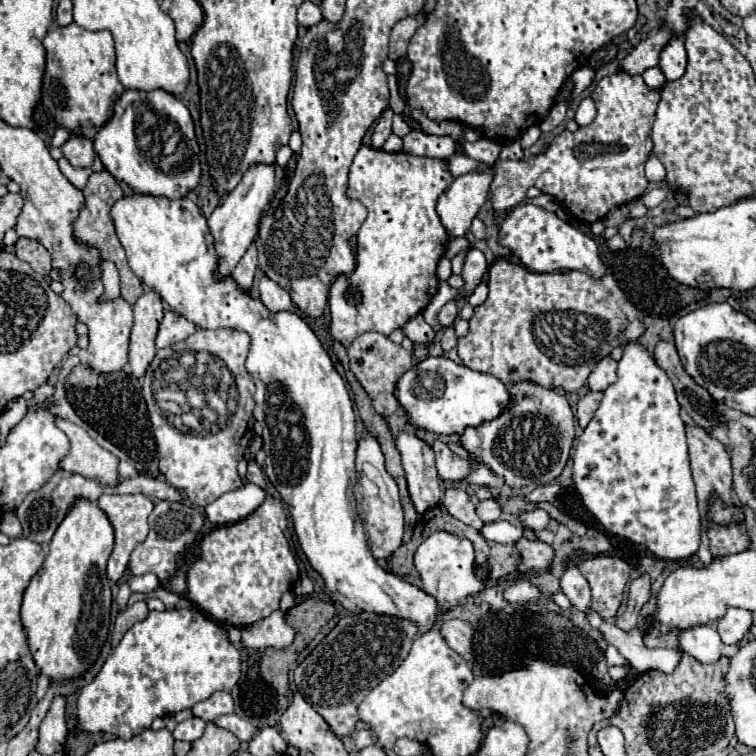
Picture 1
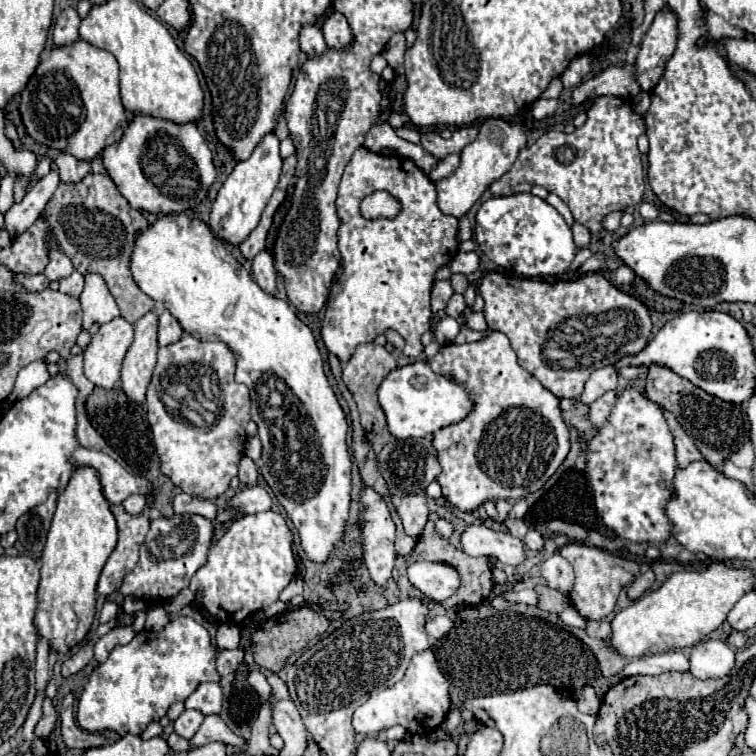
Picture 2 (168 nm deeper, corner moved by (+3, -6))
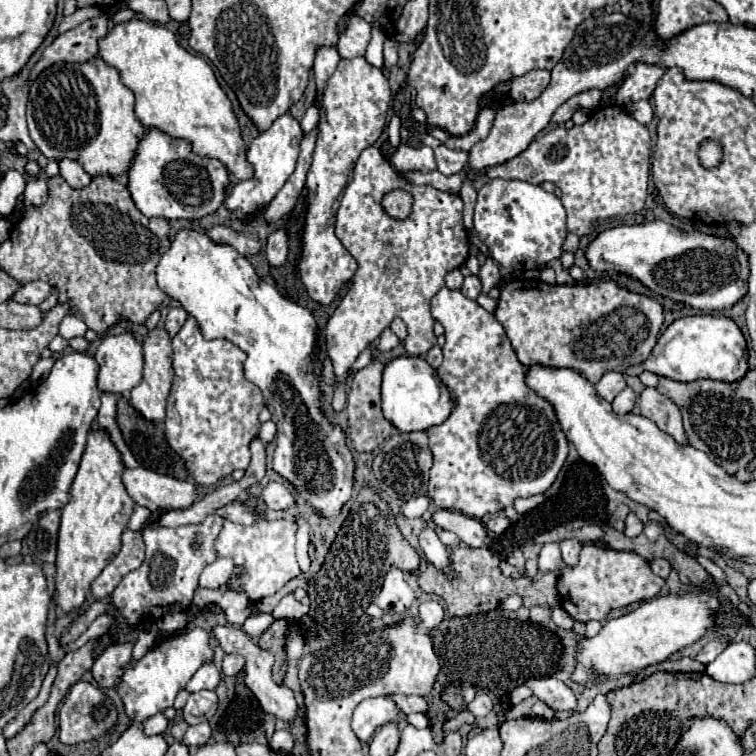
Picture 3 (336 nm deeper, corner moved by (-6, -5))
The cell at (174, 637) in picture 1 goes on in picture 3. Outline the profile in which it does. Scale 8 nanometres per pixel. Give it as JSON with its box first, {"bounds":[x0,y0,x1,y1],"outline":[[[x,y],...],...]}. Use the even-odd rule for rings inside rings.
{"bounds":[117,627,213,723],"outline":[[[201,627],[177,633],[163,643],[155,645],[153,649],[147,651],[147,655],[135,663],[127,665],[123,679],[117,687],[117,693],[123,699],[125,713],[131,721],[143,723],[147,717],[155,713],[163,713],[167,707],[173,705],[175,695],[185,689],[189,677],[201,667],[201,661],[211,661],[213,659],[213,649],[209,645],[209,633]]]}

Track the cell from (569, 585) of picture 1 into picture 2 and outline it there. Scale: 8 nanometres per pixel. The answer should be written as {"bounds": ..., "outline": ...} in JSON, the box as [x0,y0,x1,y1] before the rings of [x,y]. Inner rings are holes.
{"bounds":[542,552,574,594],"outline":[[[558,552],[542,562],[542,576],[546,578],[550,588],[560,590],[562,594],[570,594],[574,586],[574,570],[566,558],[562,558]]]}

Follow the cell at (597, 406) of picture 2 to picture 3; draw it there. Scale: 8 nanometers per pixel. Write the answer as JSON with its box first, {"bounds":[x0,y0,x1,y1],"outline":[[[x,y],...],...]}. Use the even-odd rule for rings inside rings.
{"bounds":[613,387,635,415],"outline":[[[625,387],[625,389],[615,397],[615,401],[613,401],[613,411],[615,411],[617,415],[625,415],[625,413],[631,413],[631,411],[633,411],[633,405],[635,405],[635,393],[633,393],[629,387]]]}

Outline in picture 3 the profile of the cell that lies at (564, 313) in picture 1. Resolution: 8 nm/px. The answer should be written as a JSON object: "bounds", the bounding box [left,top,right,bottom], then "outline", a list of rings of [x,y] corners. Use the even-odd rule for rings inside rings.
{"bounds":[495,279,663,383],"outline":[[[535,279],[507,283],[501,289],[495,317],[505,327],[507,337],[511,337],[513,351],[523,365],[541,363],[549,367],[571,367],[589,381],[597,383],[607,371],[625,373],[627,367],[643,363],[649,357],[663,325],[663,307],[651,297],[617,287],[613,281],[589,285],[547,285]]]}

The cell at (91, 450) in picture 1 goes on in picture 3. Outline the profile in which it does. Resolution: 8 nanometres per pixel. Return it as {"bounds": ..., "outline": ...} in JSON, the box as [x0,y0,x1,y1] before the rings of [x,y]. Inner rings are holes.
{"bounds":[123,467,197,511],"outline":[[[143,467],[125,469],[123,483],[133,501],[147,507],[149,511],[187,509],[197,501],[195,483],[179,481],[169,475],[159,475]]]}

